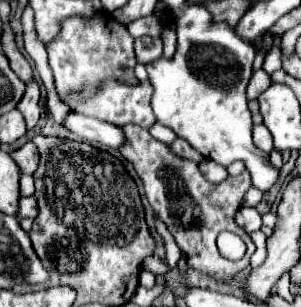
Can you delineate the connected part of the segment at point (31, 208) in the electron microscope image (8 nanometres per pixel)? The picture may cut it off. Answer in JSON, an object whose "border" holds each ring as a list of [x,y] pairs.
{"border":[[[29,196],[29,198],[21,198],[19,202],[19,218],[35,218],[39,214],[37,210],[37,200],[35,196]]]}

